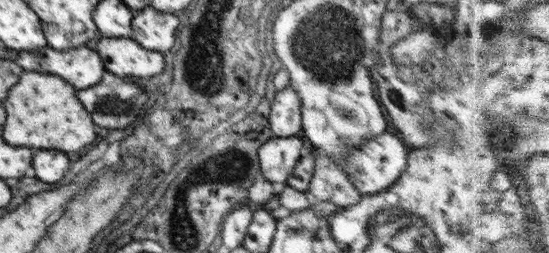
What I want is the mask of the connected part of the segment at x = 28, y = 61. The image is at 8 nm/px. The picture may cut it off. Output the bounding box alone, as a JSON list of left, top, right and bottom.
[16,47,106,89]

